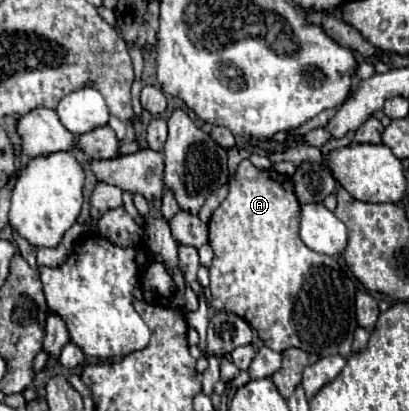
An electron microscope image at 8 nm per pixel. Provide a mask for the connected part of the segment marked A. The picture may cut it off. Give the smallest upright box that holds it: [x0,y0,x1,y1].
[209,161,355,355]

